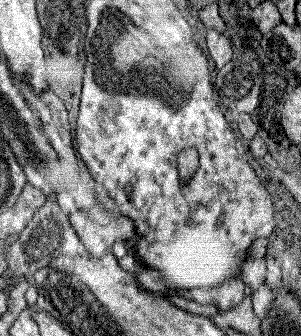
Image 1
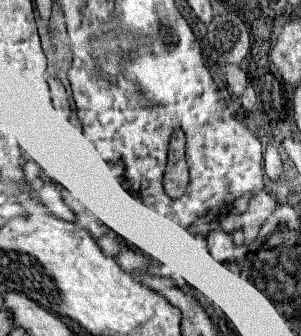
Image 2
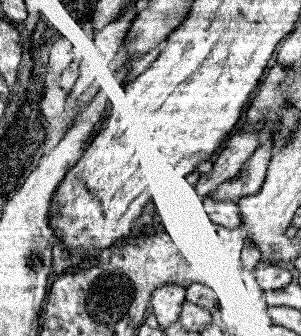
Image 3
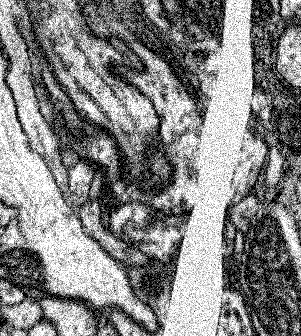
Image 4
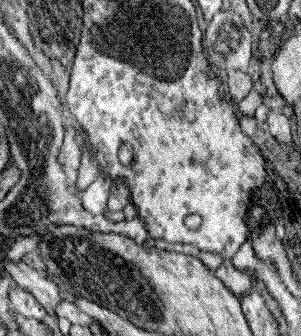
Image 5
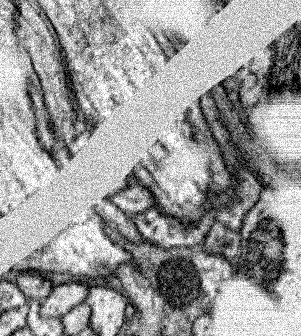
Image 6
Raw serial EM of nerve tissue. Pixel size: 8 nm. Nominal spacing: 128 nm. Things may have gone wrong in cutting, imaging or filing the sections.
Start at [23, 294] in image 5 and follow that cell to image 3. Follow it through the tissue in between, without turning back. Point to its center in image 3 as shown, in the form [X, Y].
[268, 277]

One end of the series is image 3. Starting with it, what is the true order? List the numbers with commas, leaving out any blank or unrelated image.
3, 6, 4, 2, 1, 5

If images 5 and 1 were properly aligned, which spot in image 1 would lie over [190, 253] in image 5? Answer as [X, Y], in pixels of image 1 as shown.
[196, 308]

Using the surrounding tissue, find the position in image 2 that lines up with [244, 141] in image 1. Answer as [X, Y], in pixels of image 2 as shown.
[232, 101]

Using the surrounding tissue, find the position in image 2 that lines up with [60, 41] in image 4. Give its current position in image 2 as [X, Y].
[93, 35]

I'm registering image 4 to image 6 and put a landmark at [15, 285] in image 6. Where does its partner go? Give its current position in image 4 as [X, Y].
[2, 289]

